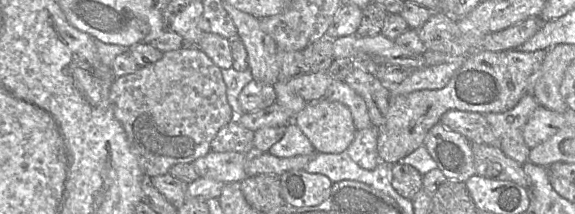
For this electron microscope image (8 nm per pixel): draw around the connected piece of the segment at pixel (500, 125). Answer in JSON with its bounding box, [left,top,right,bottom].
[484,92,538,166]

